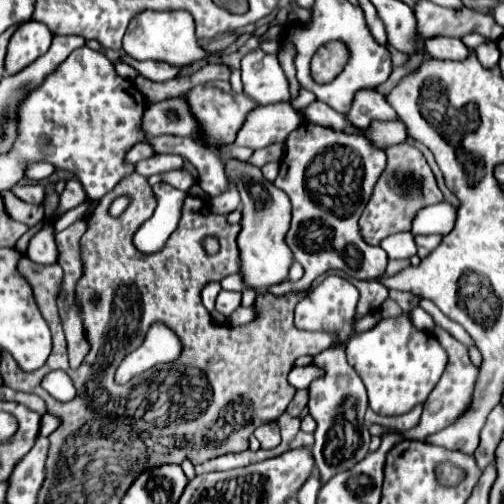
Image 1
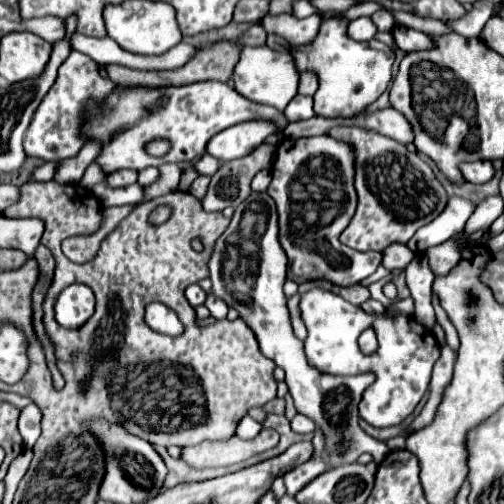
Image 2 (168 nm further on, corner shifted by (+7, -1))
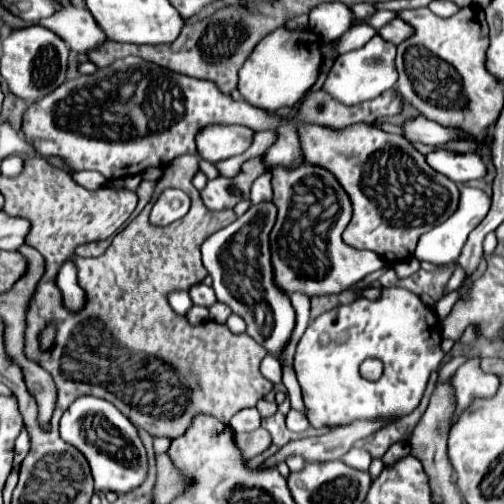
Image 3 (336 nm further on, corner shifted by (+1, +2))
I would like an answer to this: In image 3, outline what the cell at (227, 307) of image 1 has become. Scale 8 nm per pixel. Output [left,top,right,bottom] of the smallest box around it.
[209,303,231,323]

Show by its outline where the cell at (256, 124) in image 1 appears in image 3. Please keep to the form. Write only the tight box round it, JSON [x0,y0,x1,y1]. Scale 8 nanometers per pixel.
[195,125,253,163]

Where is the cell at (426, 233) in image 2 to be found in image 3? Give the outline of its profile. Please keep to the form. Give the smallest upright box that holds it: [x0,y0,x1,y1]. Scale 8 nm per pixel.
[415,187,491,265]

